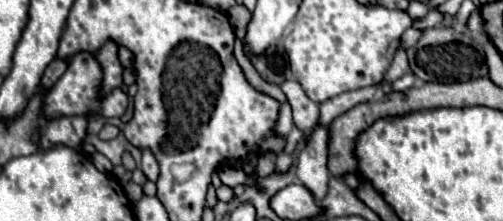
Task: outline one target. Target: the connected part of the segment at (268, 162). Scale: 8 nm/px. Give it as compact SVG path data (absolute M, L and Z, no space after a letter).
M266 152L264 156L260 156L260 158L258 158L258 164L256 164L254 174L256 174L256 176L260 176L260 178L270 176L270 174L274 172L274 160L276 160L276 156L274 156L274 154L270 154L270 152Z

